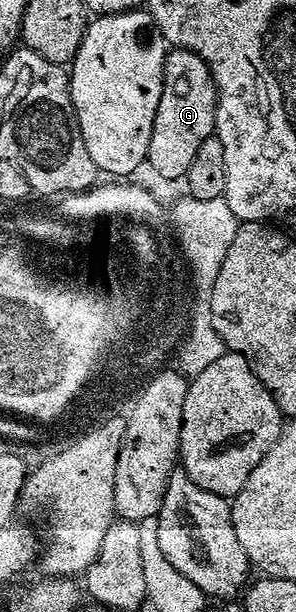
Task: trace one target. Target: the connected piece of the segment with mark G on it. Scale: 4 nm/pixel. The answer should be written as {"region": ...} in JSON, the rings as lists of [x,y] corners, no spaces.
{"region":[[[173,49],[165,57],[165,88],[159,97],[159,109],[155,109],[155,125],[151,129],[151,145],[148,160],[159,173],[161,181],[168,179],[184,180],[187,168],[191,165],[199,145],[214,134],[217,126],[217,87],[213,84],[213,74],[209,66],[194,51]]]}

